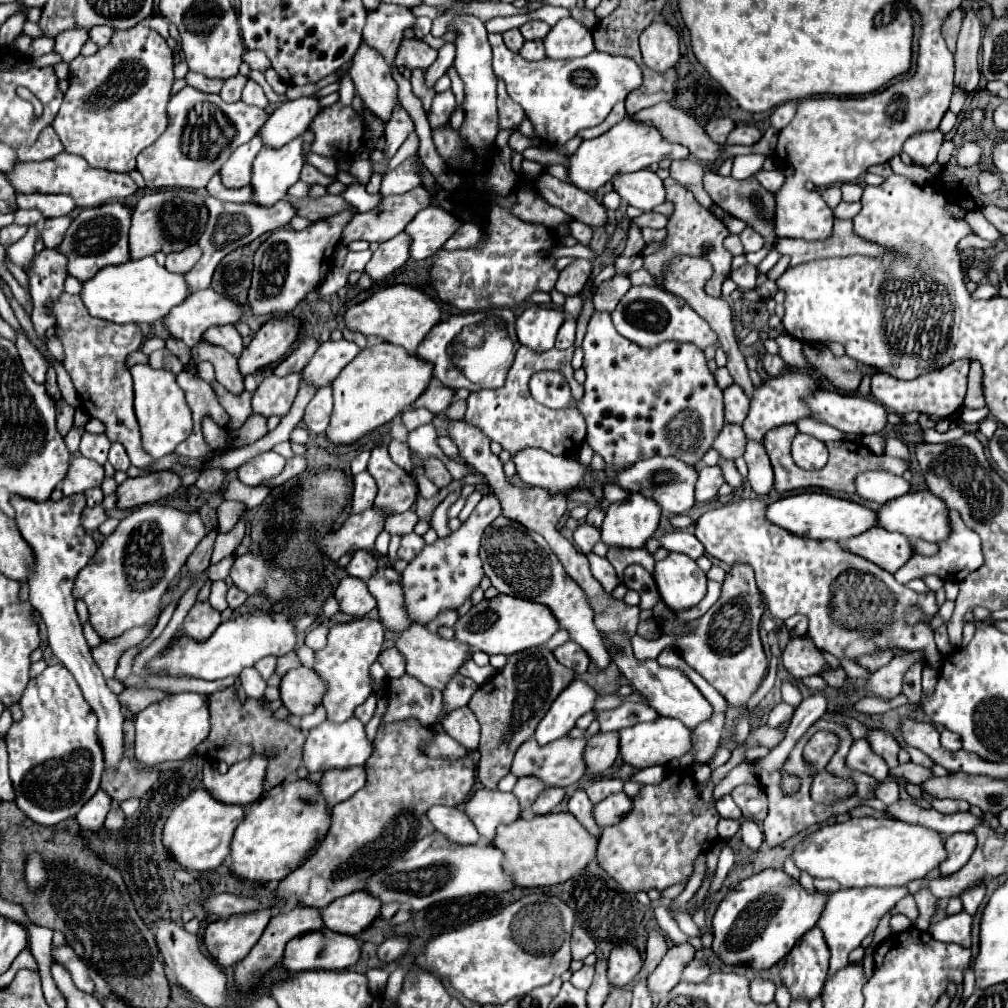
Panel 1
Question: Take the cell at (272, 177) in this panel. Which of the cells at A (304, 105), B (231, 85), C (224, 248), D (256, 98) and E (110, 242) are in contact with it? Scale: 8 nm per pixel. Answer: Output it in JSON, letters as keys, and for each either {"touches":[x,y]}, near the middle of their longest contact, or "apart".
{"A":{"touches":[283,145]},"B":"apart","C":{"touches":[267,207]},"D":"apart","E":"apart"}

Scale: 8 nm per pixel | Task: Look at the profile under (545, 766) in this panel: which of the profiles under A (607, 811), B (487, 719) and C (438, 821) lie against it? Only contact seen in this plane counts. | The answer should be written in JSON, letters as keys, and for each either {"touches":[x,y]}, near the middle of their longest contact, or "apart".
{"A":"apart","B":{"touches":[513,757]},"C":"apart"}

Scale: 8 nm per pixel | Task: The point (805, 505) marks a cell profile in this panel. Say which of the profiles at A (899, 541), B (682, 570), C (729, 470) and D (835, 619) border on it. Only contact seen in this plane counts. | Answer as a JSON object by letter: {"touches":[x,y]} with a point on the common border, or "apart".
{"A":{"touches":[855,535]},"B":"apart","C":"apart","D":{"touches":[793,533]}}

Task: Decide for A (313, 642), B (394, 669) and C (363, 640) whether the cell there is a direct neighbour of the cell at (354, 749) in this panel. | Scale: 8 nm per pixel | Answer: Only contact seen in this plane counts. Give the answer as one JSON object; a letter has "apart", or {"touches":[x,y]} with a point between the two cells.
{"A":"apart","B":"apart","C":{"touches":[339,722]}}

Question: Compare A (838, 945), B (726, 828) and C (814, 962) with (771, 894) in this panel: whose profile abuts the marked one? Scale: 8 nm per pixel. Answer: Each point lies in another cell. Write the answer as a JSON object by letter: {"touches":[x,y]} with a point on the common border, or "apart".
{"A":{"touches":[821,911]},"B":"apart","C":{"touches":[798,940]}}

